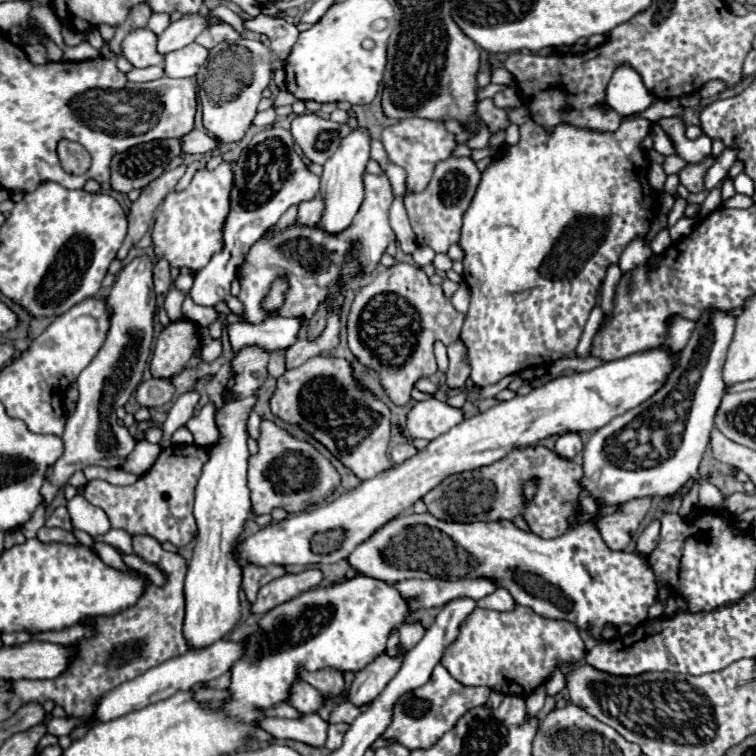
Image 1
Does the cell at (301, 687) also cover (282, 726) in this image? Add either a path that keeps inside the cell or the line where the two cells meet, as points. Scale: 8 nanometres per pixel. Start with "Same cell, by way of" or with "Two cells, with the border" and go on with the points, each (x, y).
Two cells, with the border (287, 701), (290, 706), (301, 712), (301, 715), (320, 713)

